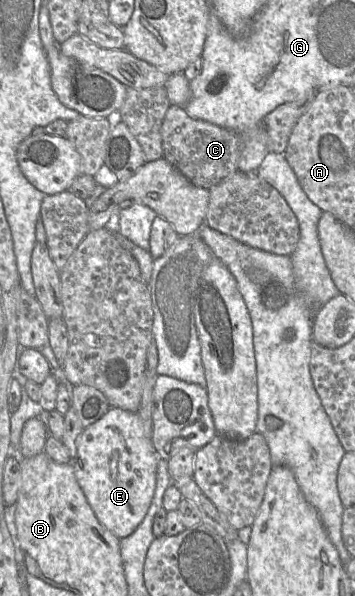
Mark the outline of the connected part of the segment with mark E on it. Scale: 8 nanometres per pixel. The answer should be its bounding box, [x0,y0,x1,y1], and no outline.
[72,407,160,538]

